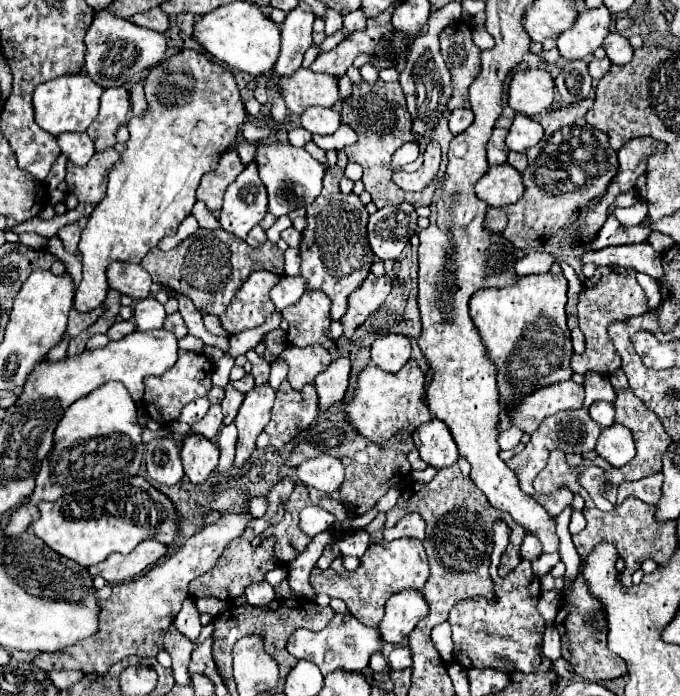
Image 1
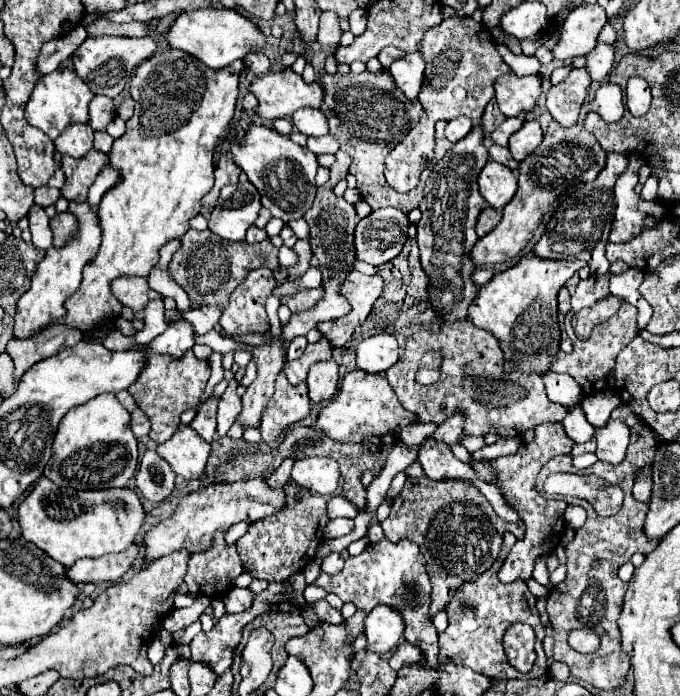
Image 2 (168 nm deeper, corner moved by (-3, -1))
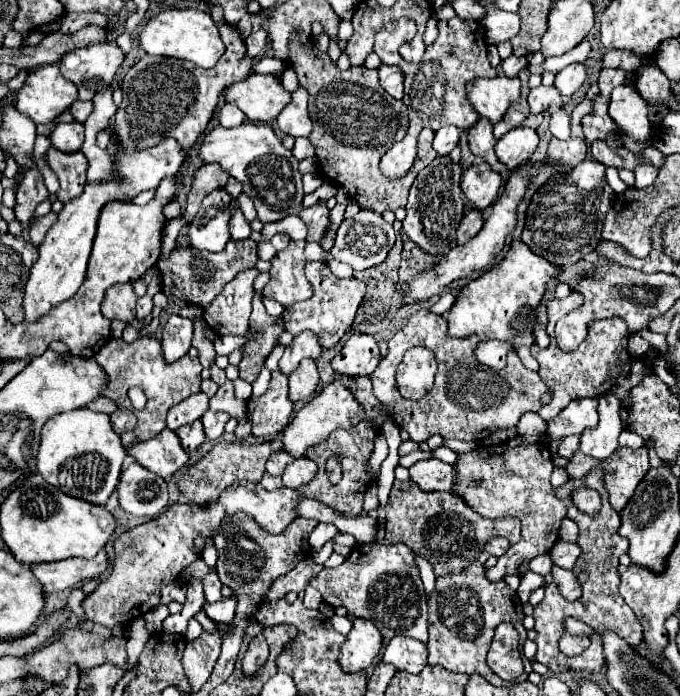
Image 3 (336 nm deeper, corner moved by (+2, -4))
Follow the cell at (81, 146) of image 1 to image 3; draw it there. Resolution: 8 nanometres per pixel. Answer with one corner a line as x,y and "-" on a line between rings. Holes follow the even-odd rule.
80,122
58,124
50,134
52,146
62,152
78,152
84,144
84,126

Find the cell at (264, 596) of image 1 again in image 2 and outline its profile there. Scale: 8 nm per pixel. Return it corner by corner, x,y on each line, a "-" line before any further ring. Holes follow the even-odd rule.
235,587
231,589
231,593
227,593
227,597
223,597
227,613
241,613
245,609
251,609
253,599
255,593
249,587

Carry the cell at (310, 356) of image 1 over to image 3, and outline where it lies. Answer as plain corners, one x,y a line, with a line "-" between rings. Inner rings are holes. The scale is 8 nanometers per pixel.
306,330
306,332
294,336
292,344
286,346
284,356
280,358
278,366
280,366
280,370
284,374
290,374
300,364
300,360
304,360
304,358
316,360
320,356
320,352
322,352
322,348
318,344
318,338
314,336
314,332

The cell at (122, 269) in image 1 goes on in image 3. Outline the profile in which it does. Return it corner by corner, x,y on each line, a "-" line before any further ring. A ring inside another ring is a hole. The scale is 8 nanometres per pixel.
116,284
106,290
106,296
102,300
104,318
132,322
136,318
134,312
136,312
136,294
132,290
132,284

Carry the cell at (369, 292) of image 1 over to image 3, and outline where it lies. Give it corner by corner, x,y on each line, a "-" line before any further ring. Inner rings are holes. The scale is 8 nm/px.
306,262
304,274
306,274
308,282
312,284
314,296
306,302
296,302
296,304
284,308
284,312
282,312
284,328
292,336
296,336
304,330
312,330
318,336
318,342
322,348
334,348
340,342
340,338
350,330
354,316
356,316
356,310
364,298
366,284
356,278
348,278
348,280
336,278
330,272
326,262

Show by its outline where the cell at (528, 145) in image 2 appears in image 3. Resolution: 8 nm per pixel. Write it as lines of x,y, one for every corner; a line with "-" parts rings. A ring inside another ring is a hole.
514,128
496,142
496,156
508,168
522,166
536,150
538,134
532,128

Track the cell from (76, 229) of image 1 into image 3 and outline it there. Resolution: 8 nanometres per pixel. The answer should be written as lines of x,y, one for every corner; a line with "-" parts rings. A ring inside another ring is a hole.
48,212
46,216
36,218
36,220
30,224
30,242
32,242
34,246
40,246
40,244
42,244
44,236
46,236
48,228
54,224
54,220
56,220
56,214
54,214
54,212

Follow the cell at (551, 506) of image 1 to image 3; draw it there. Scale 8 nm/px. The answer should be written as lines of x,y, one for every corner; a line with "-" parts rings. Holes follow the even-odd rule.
516,436
504,444
492,444
488,448
476,448
472,452
458,452
458,460
454,464
454,494
458,494
474,512
478,512
484,518
502,518
502,516
514,516
522,524
522,538
518,544
512,544
504,556
498,558
498,564
486,572
488,580
498,582
506,574
522,576
528,572
528,562
540,554
548,554
550,548
558,540
558,528
566,516
566,504
554,496
552,484
552,460
548,450
546,436
540,438
522,438

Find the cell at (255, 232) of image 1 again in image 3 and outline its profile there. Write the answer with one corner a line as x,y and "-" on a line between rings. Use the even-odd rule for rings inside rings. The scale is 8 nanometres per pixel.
234,208
230,212
230,238
232,240
244,240
250,236
250,232
252,230
250,230
244,214
240,212
240,208

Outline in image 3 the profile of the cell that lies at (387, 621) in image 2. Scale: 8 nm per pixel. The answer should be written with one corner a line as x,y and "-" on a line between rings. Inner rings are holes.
356,618
352,622
352,630
346,636
346,642
340,648
338,664
348,674
366,670
378,656
380,646
382,646
382,636
378,628
374,628
370,620

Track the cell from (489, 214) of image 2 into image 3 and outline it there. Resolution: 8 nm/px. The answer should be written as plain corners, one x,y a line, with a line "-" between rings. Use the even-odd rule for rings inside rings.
470,210
470,212
462,218
462,222
460,222
460,226
458,226
456,242
458,242
458,244
464,244
464,242
468,242
470,238
474,238
474,236
480,232
482,224
484,224
482,214
480,214
478,210

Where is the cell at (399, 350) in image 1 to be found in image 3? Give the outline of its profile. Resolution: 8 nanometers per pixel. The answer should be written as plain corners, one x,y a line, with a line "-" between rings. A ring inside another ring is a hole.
352,334
330,366
346,376
370,376
380,364
380,350
370,334

